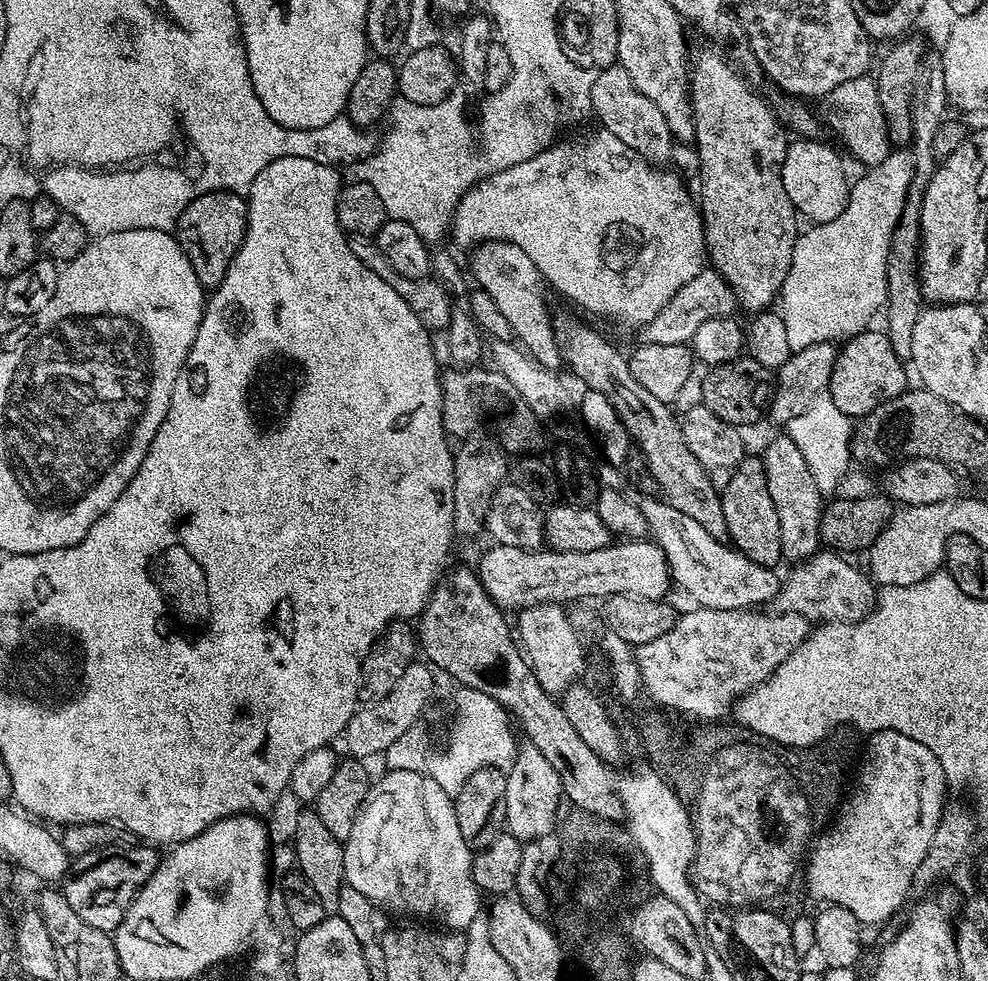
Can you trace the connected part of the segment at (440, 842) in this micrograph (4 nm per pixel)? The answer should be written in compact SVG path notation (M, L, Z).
M388 770L380 781L373 783L369 787L366 798L358 810L358 818L354 818L354 826L350 830L350 838L342 841L344 846L344 878L347 884L354 886L359 893L372 901L373 905L389 908L392 912L401 912L404 916L425 916L428 920L437 920L437 925L448 930L467 930L467 928L481 915L480 899L482 893L476 887L472 877L472 857L473 849L469 848L466 838L462 838L462 830L458 830L458 814L453 797L434 778L430 778L421 772L414 770Z

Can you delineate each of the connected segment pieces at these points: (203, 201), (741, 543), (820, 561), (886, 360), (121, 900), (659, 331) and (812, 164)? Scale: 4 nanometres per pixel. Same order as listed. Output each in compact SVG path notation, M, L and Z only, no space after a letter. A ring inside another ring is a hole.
M211 192L202 194L182 210L174 229L176 241L182 246L198 282L206 290L215 290L222 282L228 263L240 248L248 225L248 202L238 192Z
M748 454L742 462L738 462L738 470L734 470L734 478L726 482L720 501L731 546L763 567L775 569L776 563L782 560L782 530L778 526L774 498L770 498L770 490L766 486L764 462L759 455Z
M818 550L809 560L797 563L796 569L783 577L775 607L781 612L798 612L810 622L855 624L864 619L875 605L878 588L848 560L839 551Z
M872 331L860 332L839 345L826 396L841 417L869 416L874 409L882 406L882 402L898 398L898 394L902 394L909 387L909 369L905 361L900 360L898 354L894 354L894 346L890 346L887 331Z
M137 843L130 850L121 848L107 848L91 852L85 856L77 856L71 861L71 871L62 881L62 891L66 902L74 909L74 914L94 926L98 930L109 934L115 933L116 927L126 918L126 910L134 902L140 888L154 874L160 865L162 856L155 847L147 843Z
M705 266L698 274L694 274L694 278L690 278L690 282L686 282L686 286L682 286L682 290L672 295L670 302L666 302L666 306L662 306L652 320L639 329L639 343L658 346L688 344L694 338L694 330L698 330L702 322L709 318L732 316L737 308L736 296L730 290L726 278L722 278L722 274L715 268Z
M801 137L793 139L787 148L786 158L780 167L782 182L801 217L810 218L810 222L820 224L835 219L849 200L850 182L846 180L846 170L839 154L817 138Z

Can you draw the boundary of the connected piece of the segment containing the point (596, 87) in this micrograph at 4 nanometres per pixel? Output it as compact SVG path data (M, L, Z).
M619 66L601 68L593 75L592 89L590 90L592 103L591 115L600 119L599 127L605 132L614 134L621 142L626 142L630 150L634 150L644 160L656 166L667 165L667 160L672 156L672 131L666 126L666 118L662 118L662 110L630 82L630 74Z

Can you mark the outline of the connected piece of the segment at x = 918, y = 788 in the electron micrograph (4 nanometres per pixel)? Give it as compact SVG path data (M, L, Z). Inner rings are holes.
M873 732L865 740L868 741L865 742L864 752L862 748L862 755L858 760L858 767L862 770L860 788L856 788L856 796L852 796L848 808L844 808L844 816L840 816L840 824L836 824L835 830L828 832L828 836L824 836L824 840L820 840L820 848L816 848L816 856L812 856L812 892L816 892L816 902L842 906L846 910L850 910L850 914L854 914L854 918L858 918L861 925L868 926L868 924L880 924L883 920L890 919L903 906L904 899L910 896L914 874L918 870L922 858L926 858L926 850L930 850L930 838L934 838L934 830L938 830L940 815L944 813L946 781L938 758L934 754L930 754L930 750L926 746L922 746L922 742L916 742L914 738L898 732Z

